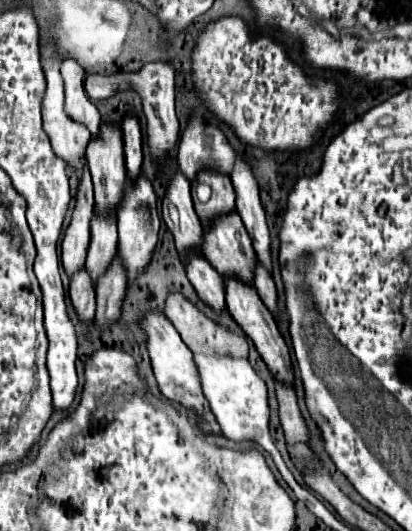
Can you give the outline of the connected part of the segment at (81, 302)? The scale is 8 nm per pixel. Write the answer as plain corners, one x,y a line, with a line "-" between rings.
82,269
80,273
76,273
72,277
68,295
70,295
72,307
74,307
74,313
78,315
78,319
84,321
86,325
90,325
94,319
94,311
96,311
96,299
94,299
94,287
90,283
86,269

